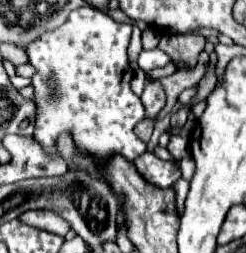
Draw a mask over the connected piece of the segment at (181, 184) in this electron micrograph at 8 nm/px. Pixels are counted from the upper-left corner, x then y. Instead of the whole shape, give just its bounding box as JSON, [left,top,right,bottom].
[175,177,189,213]

